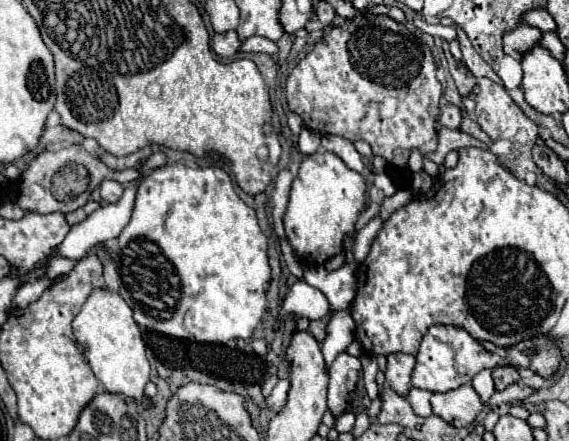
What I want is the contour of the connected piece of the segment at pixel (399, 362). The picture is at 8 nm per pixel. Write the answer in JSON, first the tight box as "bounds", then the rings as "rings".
{"bounds":[385,353,415,395],"rings":[[[391,353],[387,355],[387,369],[385,377],[391,389],[395,389],[399,395],[407,395],[409,391],[409,381],[411,381],[411,371],[415,365],[415,357],[407,353]]]}

